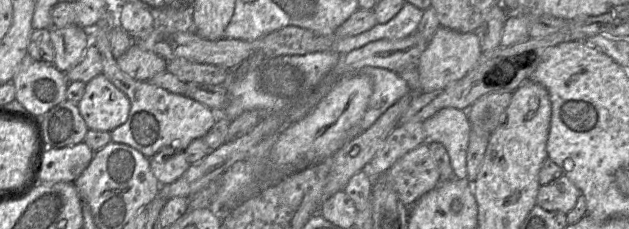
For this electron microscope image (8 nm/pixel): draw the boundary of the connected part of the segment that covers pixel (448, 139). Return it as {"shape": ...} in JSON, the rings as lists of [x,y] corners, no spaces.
{"shape":[[[445,107],[423,122],[425,142],[439,142],[447,149],[456,178],[467,179],[467,154],[471,123],[463,109]]]}

